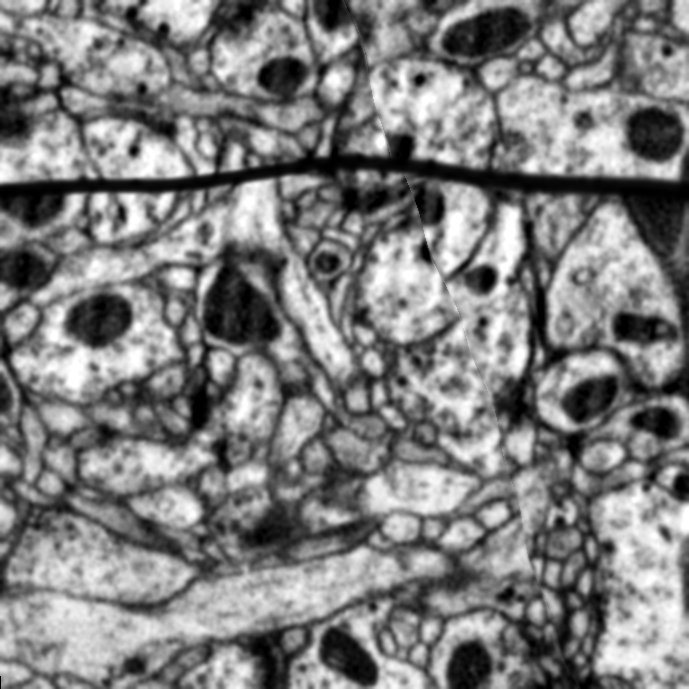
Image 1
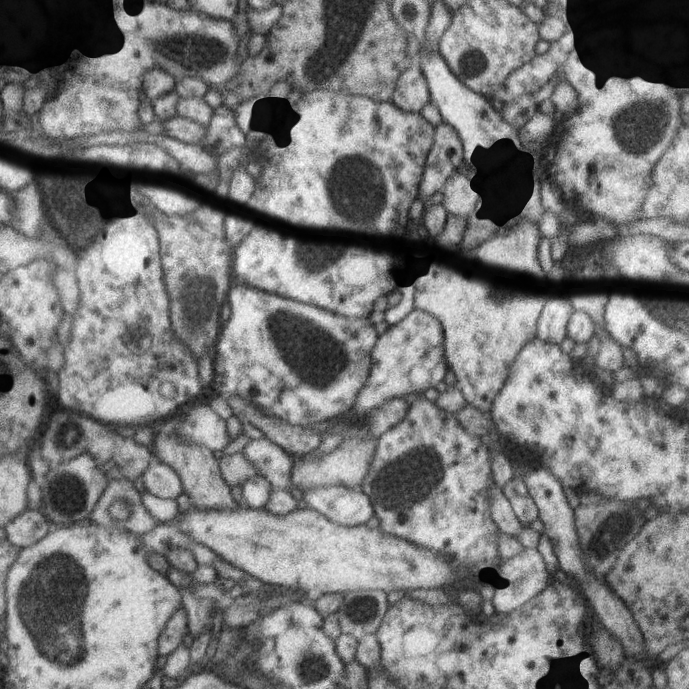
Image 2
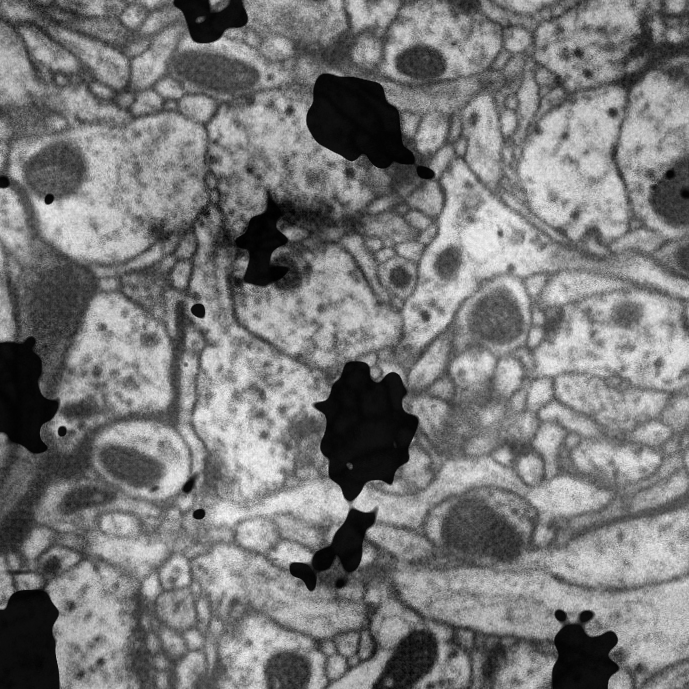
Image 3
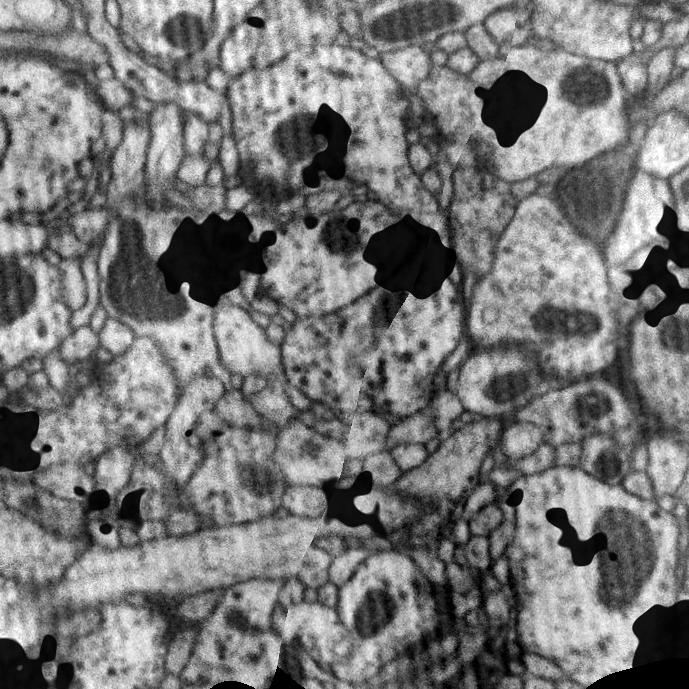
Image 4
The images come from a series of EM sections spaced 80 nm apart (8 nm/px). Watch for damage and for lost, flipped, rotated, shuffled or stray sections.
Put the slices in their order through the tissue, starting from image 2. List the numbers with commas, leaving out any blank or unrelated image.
2, 4, 1, 3

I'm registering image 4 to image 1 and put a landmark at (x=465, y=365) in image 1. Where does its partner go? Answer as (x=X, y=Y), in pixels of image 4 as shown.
(x=367, y=343)

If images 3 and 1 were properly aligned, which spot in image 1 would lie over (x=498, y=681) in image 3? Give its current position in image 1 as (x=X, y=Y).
(x=259, y=684)

